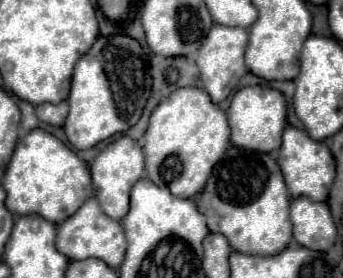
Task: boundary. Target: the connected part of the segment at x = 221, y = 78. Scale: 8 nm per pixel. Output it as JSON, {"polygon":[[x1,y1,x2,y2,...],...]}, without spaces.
{"polygon":[[213,24,211,32,207,34,207,38,199,50,199,56,197,56,197,66,201,72,203,86,215,104,223,102,231,94,231,90,237,86,239,78,247,72,247,66,243,62,247,42,249,42,249,32,245,28,231,28,231,26]]}

